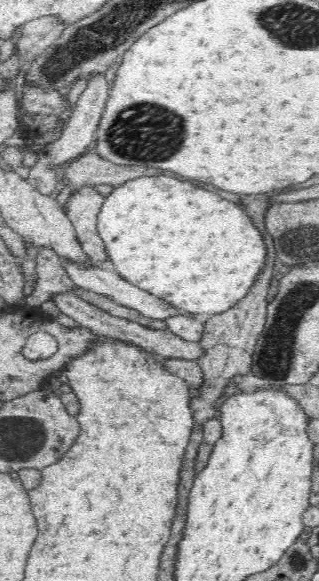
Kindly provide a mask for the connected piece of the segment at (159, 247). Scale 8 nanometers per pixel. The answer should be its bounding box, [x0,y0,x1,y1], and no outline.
[96,174,265,316]

